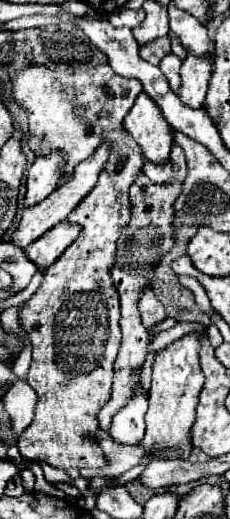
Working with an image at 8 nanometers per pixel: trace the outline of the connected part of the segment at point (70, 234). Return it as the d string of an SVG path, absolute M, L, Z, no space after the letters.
M64 221L52 227L52 231L46 231L34 243L30 243L26 247L26 257L38 267L50 267L68 249L68 245L76 241L76 235L80 235L80 227Z

